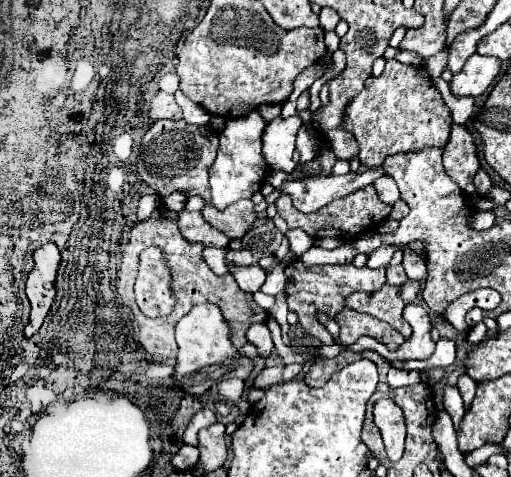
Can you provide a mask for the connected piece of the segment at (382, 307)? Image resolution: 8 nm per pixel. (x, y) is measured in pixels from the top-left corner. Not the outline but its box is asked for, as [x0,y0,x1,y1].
[346,285,412,340]

